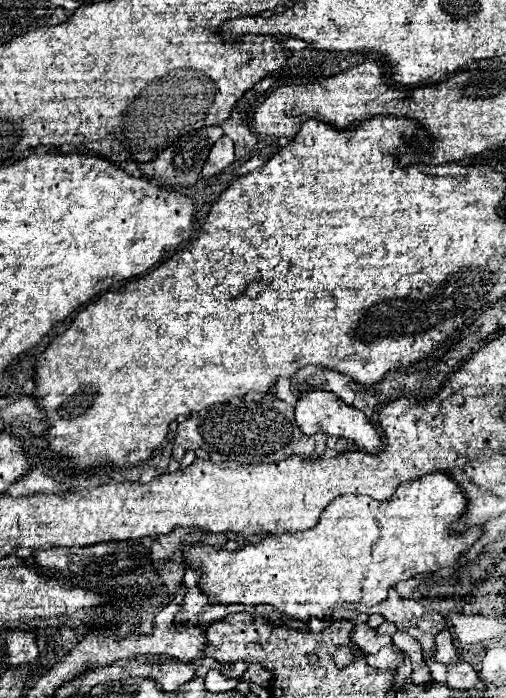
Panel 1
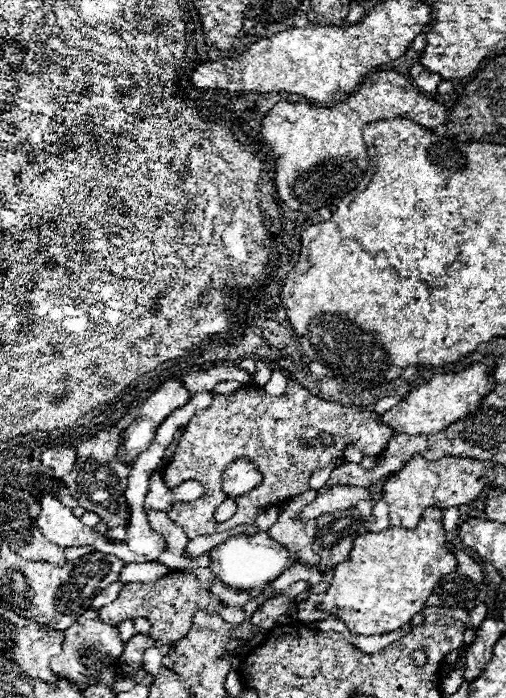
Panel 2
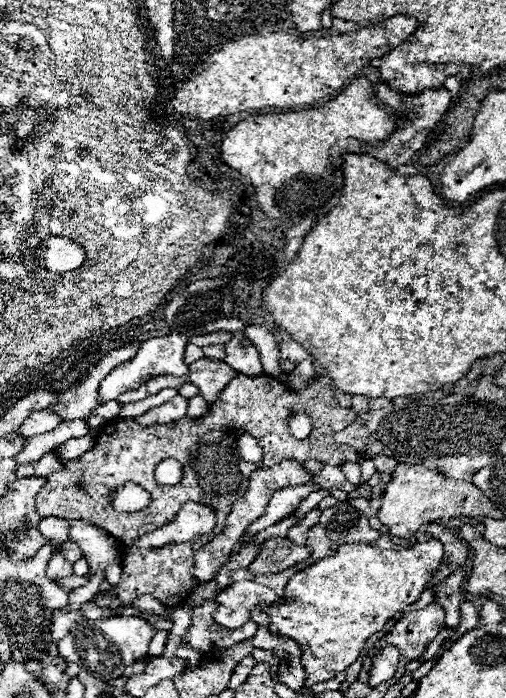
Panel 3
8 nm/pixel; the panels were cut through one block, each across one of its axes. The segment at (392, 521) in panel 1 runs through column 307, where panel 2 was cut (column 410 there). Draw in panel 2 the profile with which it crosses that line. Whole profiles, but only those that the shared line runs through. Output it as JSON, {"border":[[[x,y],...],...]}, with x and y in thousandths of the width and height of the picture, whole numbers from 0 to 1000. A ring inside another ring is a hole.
{"border":[[[846,728],[838,731],[826,756],[798,759],[787,754],[775,754],[759,762],[723,762],[708,768],[696,779],[692,797],[676,802],[660,814],[660,831],[656,840],[640,848],[636,862],[628,865],[628,874],[640,874],[672,888],[680,888],[692,908],[715,908],[715,911],[751,911],[779,905],[806,894],[818,880],[826,880],[838,868],[846,854],[854,851],[858,840],[877,822],[889,822],[901,817],[901,799],[893,791],[881,788],[877,777],[877,759],[870,751],[874,731],[870,728]]]}

